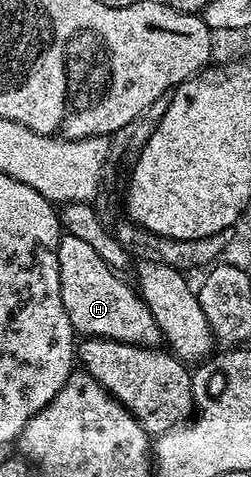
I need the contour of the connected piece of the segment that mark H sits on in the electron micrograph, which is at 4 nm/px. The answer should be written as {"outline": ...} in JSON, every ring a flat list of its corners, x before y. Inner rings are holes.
{"outline":[[63,234,58,243,58,260,64,313,68,313,68,321,72,321,79,336,136,343,141,347,158,347,163,342,156,317,142,300,135,284,125,283,123,276,110,268,96,249,80,241,80,237]]}

